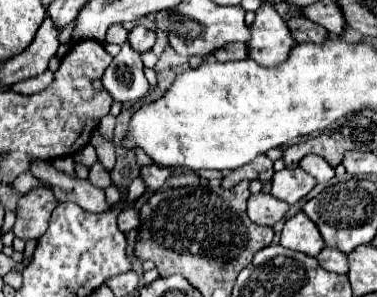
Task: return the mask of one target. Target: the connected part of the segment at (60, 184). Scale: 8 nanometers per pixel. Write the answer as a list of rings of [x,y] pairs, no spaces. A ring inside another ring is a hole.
[[[41,163],[35,165],[35,169],[31,169],[31,173],[49,183],[51,191],[55,193],[55,197],[59,201],[71,201],[81,205],[83,209],[87,209],[89,213],[105,213],[111,209],[111,205],[105,201],[105,195],[101,189],[93,187],[89,181],[83,181],[79,177],[71,179],[69,175],[53,169],[49,163]]]

